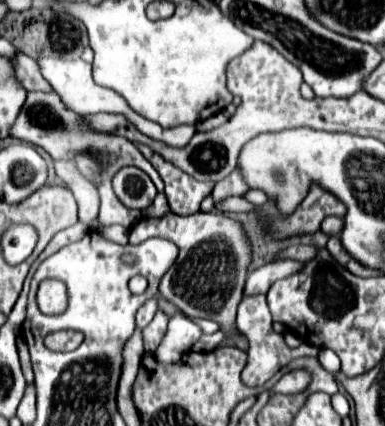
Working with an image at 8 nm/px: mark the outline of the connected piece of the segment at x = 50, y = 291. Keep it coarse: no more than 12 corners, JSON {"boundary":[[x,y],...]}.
{"boundary":[[43,280],[36,298],[39,310],[57,316],[67,310],[67,286]]}

